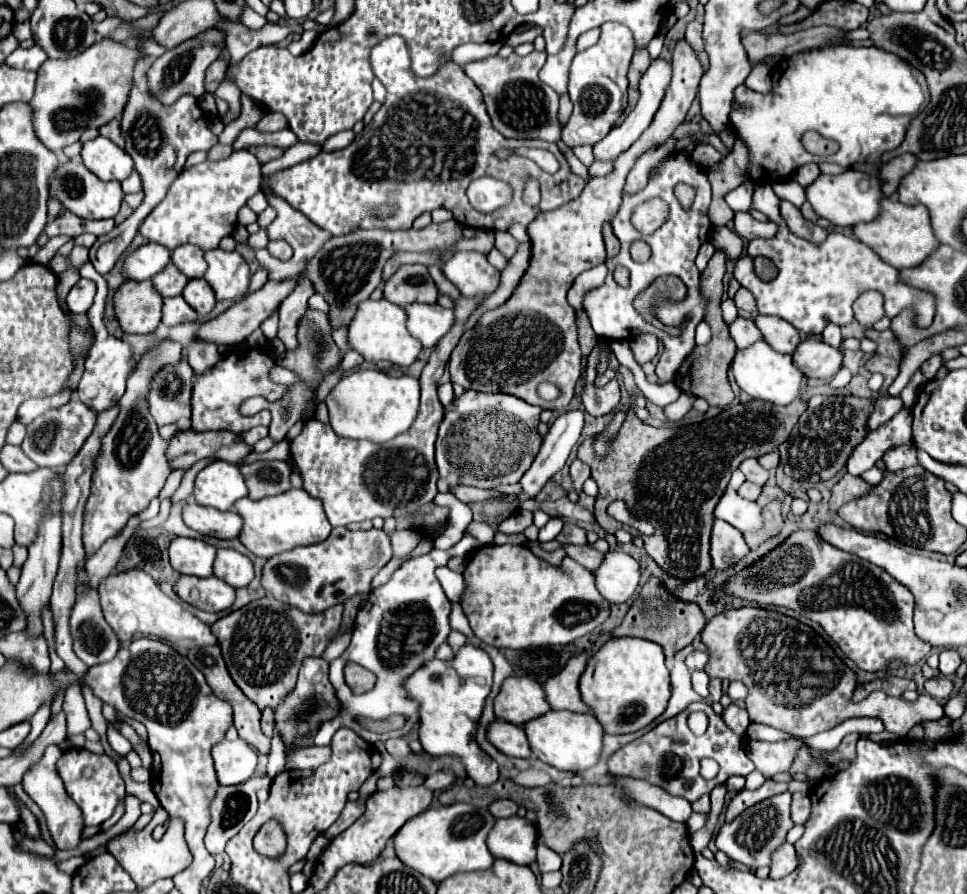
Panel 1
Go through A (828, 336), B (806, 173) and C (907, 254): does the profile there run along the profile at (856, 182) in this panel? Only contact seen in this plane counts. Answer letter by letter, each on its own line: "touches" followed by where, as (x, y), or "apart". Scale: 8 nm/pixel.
A: apart
B: touches (813, 181)
C: touches (873, 219)

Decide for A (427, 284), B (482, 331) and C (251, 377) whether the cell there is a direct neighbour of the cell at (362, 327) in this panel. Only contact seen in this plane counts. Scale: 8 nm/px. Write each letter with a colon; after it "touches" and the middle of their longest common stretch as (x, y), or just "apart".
A: touches (393, 302)
B: apart
C: apart

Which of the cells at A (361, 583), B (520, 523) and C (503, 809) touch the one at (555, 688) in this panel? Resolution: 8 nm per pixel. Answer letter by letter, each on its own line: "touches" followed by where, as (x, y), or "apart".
A: apart
B: apart
C: apart

